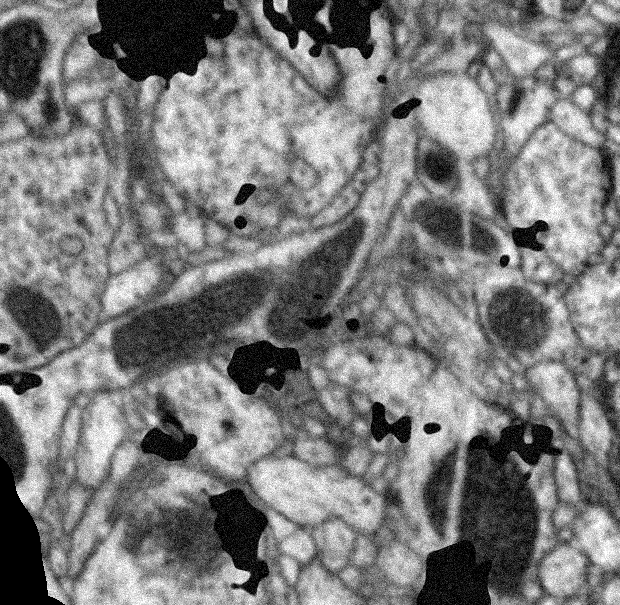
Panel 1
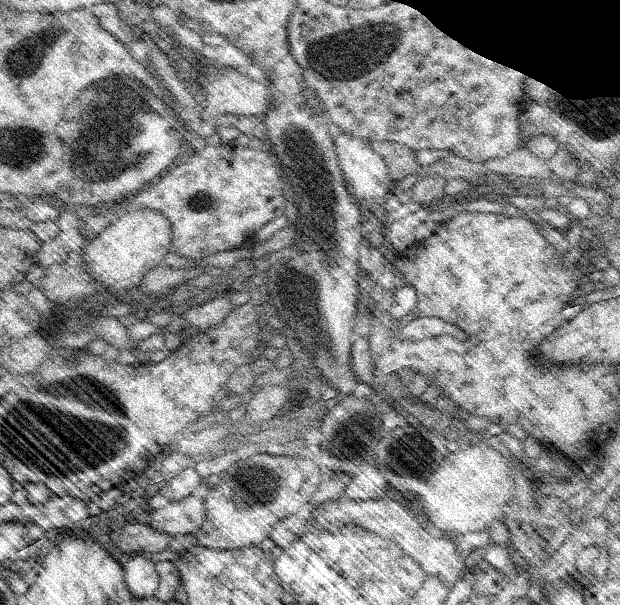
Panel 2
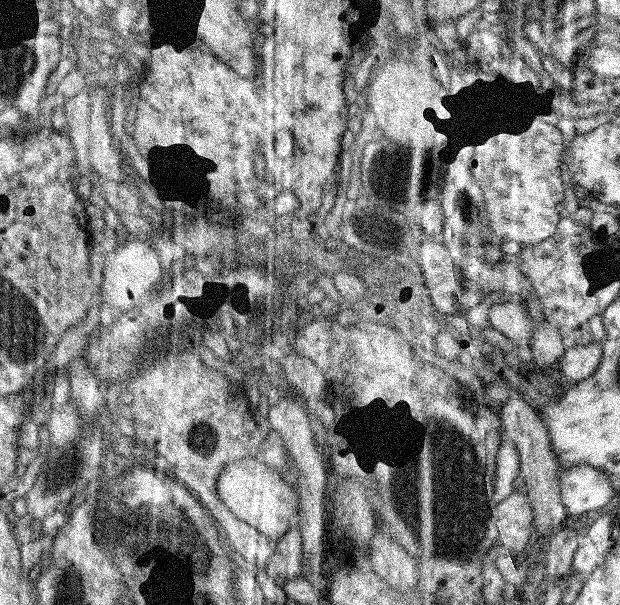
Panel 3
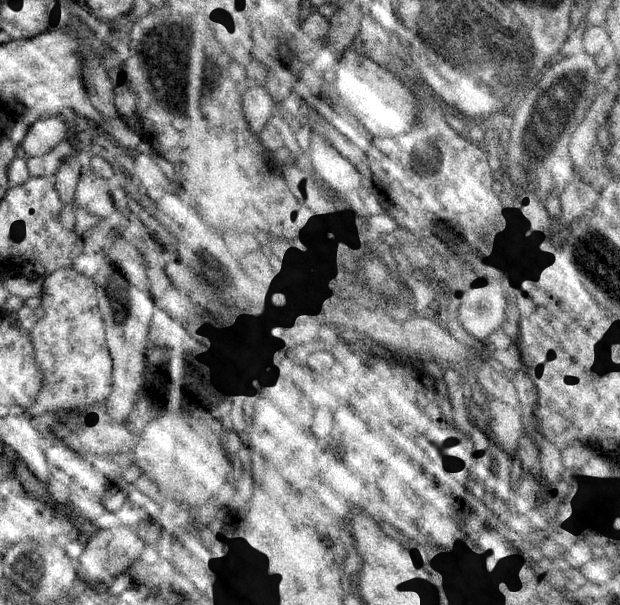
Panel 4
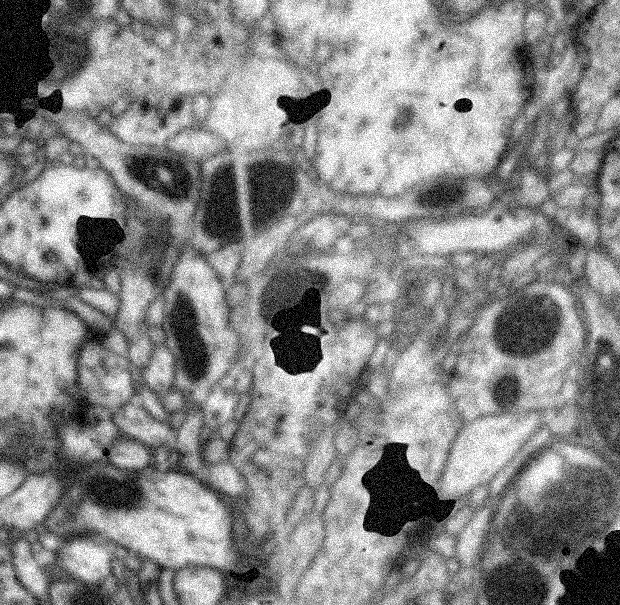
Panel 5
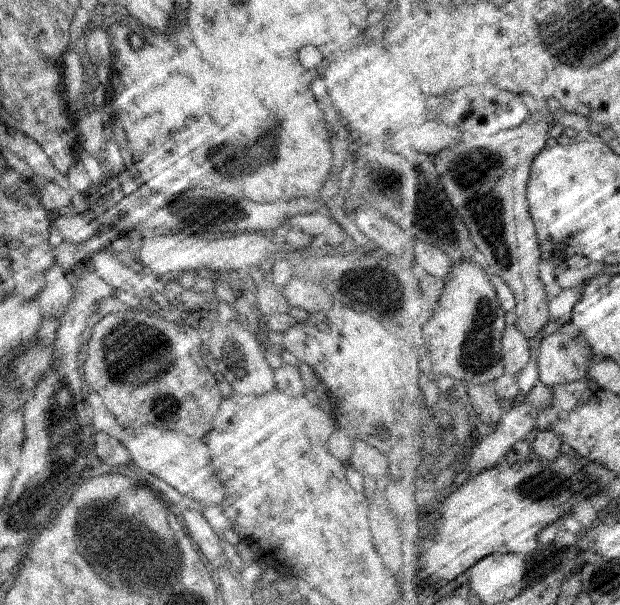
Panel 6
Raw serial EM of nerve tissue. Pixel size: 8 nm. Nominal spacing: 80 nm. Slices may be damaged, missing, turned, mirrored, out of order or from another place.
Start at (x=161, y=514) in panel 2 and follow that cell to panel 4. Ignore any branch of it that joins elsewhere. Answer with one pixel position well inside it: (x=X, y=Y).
(x=92, y=194)

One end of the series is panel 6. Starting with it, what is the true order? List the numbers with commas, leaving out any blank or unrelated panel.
6, 5, 4, 3, 2, 1

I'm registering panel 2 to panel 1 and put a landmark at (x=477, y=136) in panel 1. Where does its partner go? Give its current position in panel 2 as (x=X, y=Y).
(x=431, y=505)

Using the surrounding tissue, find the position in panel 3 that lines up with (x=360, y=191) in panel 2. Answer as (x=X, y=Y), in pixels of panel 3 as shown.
(x=151, y=277)

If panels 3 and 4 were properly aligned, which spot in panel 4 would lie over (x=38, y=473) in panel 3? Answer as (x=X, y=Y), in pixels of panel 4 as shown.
(x=581, y=103)

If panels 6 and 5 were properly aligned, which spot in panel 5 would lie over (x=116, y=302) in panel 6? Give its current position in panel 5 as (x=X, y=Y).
(x=546, y=272)

